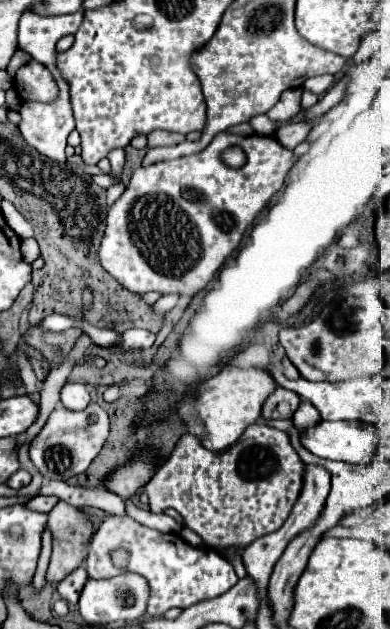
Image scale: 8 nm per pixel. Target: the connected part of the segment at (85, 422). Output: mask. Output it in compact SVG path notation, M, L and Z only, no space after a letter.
M91 402L85 410L73 412L67 408L55 408L43 426L43 430L31 440L29 456L35 468L49 480L69 480L71 476L83 474L95 456L101 452L109 434L107 412Z

